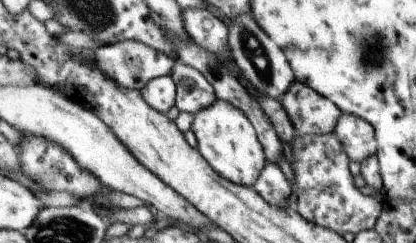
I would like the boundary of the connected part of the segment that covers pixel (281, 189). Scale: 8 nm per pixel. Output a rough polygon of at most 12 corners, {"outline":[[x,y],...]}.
{"outline":[[265,161],[252,189],[265,203],[286,207],[291,193],[278,165]]}

